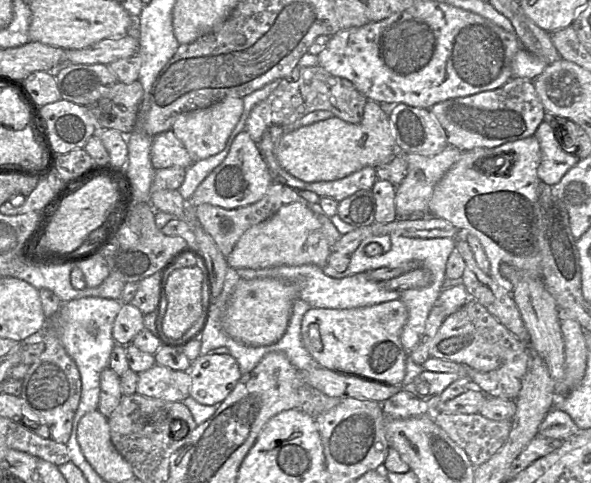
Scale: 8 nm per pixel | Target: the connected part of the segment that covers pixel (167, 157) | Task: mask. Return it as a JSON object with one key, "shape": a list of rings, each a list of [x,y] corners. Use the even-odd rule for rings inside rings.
{"shape":[[[172,130],[153,137],[150,158],[156,170],[172,166],[188,168],[193,163],[185,146]]]}

